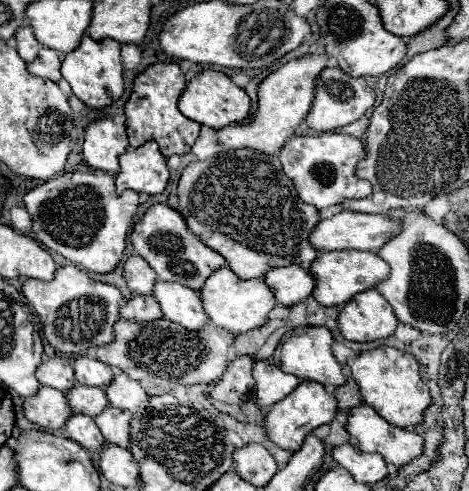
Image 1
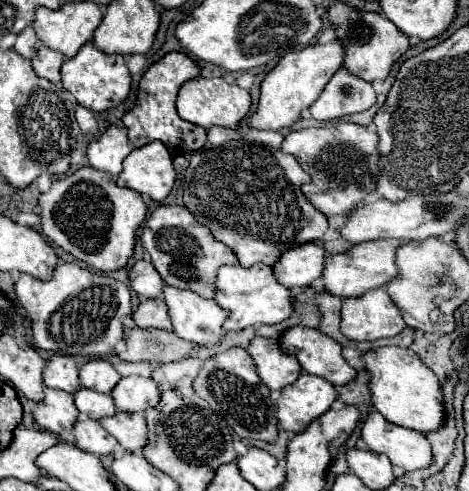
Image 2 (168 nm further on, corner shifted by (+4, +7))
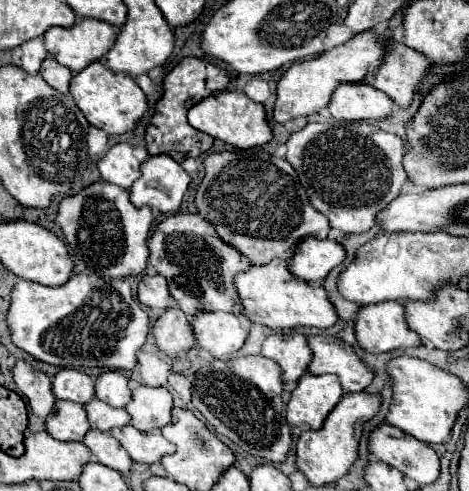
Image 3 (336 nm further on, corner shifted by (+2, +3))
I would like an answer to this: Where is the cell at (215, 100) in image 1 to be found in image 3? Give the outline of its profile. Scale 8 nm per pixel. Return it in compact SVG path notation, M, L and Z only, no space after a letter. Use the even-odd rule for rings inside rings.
M223 91L217 95L211 95L203 99L201 103L193 105L189 109L189 123L195 125L195 129L221 139L237 149L253 149L259 145L265 145L273 139L271 127L265 117L265 107L261 103L251 101L243 91Z

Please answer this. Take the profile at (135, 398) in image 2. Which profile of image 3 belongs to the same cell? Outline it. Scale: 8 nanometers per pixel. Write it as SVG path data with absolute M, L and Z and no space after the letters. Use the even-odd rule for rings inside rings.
M133 385L133 397L125 407L131 415L131 425L139 431L155 431L171 423L173 397L163 387Z

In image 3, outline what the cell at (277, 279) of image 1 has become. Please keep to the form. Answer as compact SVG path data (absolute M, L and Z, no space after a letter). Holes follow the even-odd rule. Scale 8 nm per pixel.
M305 237L297 245L295 257L289 263L289 271L295 277L311 283L325 279L327 273L343 259L345 259L345 247L341 243L329 239Z

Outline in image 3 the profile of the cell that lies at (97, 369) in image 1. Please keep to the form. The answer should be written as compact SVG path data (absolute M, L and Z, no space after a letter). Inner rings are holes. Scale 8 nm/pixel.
M105 371L97 377L95 395L111 407L125 407L127 401L131 401L129 379L119 371Z

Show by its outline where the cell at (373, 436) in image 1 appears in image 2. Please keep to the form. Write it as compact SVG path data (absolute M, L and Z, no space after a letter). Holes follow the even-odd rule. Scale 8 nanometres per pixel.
M371 411L367 415L367 419L363 421L361 427L361 437L367 443L367 447L375 453L385 453L393 465L405 467L407 471L415 471L415 469L423 469L433 461L431 455L431 445L427 441L427 437L415 429L407 429L407 427L399 427L395 423L385 423L385 417L379 411Z

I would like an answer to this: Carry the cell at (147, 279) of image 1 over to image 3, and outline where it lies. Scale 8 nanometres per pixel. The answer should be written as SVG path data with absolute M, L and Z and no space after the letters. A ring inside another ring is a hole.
M159 273L141 275L137 297L151 311L165 311L171 305L171 295L169 295L169 289L167 289L167 281Z

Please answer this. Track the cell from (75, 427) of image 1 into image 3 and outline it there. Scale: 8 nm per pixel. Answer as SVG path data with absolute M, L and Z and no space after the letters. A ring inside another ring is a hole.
M91 429L83 443L91 449L93 457L97 463L103 463L119 473L129 473L133 459L127 455L127 451L119 445L119 441L115 437L111 437L109 433L101 433L97 429Z

